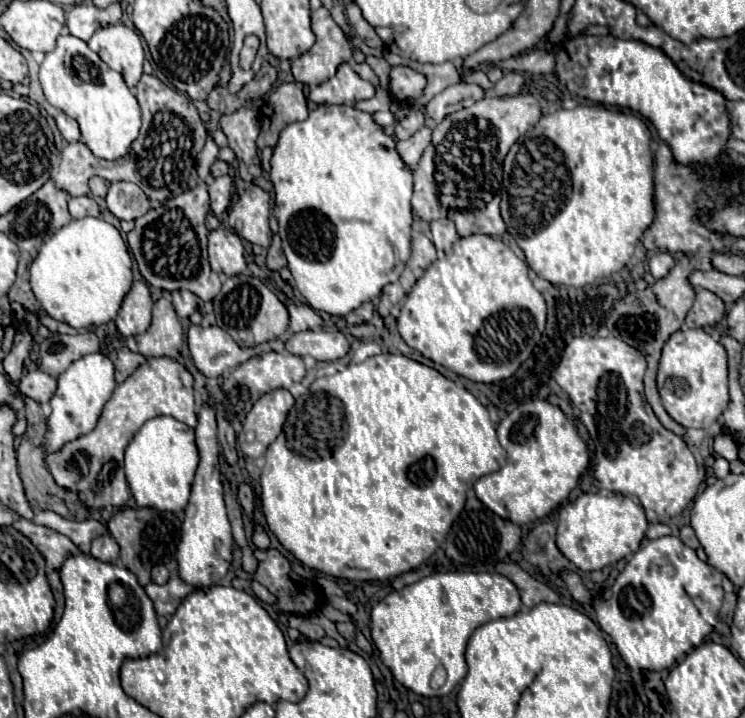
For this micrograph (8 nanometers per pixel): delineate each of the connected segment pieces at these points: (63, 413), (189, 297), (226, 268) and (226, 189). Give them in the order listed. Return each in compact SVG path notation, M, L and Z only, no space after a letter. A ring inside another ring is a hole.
M97 352L97 354L89 354L83 356L81 360L75 360L57 380L57 390L51 398L51 414L47 418L47 434L45 434L45 442L41 444L45 454L53 454L59 452L67 442L77 440L77 436L89 434L95 426L97 420L101 416L103 406L107 404L107 400L111 398L113 390L115 390L115 378L113 378L113 364L111 360Z
M175 290L171 292L171 302L175 306L175 312L181 316L181 318L187 318L195 312L197 308L197 296L189 290Z
M225 226L209 232L209 262L215 272L223 272L227 276L241 274L245 270L245 250L239 236Z
M229 174L219 176L219 178L215 178L215 180L209 184L211 210L213 210L217 216L229 208L229 202L231 202L231 186L233 186L233 180L231 180Z

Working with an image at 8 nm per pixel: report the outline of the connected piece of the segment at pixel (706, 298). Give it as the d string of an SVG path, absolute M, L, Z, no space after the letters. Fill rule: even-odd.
M699 288L697 290L697 296L695 296L695 304L689 312L693 324L697 328L703 328L703 326L711 326L715 322L719 322L725 314L725 304L719 296L715 296L713 292L709 290L703 290Z

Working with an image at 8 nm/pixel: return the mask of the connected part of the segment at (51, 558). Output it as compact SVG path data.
M19 520L17 530L33 542L33 546L45 558L45 562L49 566L53 566L55 570L63 564L63 560L65 560L65 556L69 552L77 550L75 544L67 536L63 536L63 534L59 534L55 530L49 530L45 526L37 526L37 524L29 522L29 520Z

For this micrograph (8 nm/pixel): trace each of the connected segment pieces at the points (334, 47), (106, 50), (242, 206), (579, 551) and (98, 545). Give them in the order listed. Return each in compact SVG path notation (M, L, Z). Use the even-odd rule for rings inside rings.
M321 6L321 8L311 12L311 30L317 36L317 42L305 54L301 54L299 58L291 60L291 70L293 70L293 76L295 76L297 82L321 84L321 82L333 78L333 72L337 72L337 68L343 62L349 62L353 54L351 54L349 40L345 38L343 30L333 22L333 18L331 18L331 14L329 14L329 10L325 6Z
M123 22L101 26L91 40L89 48L105 60L105 64L123 74L129 88L135 88L143 74L143 44L137 32L127 28Z
M253 186L231 208L231 214L229 214L229 222L237 230L237 234L249 240L251 244L259 244L263 248L271 244L269 200L271 196L265 190L261 190L259 186Z
M581 494L577 500L559 510L557 522L557 548L583 572L595 572L609 564L617 564L639 548L647 530L643 506L623 494L599 496Z
M103 534L91 542L91 556L103 562L117 562L119 560L119 544L113 540L111 534Z

